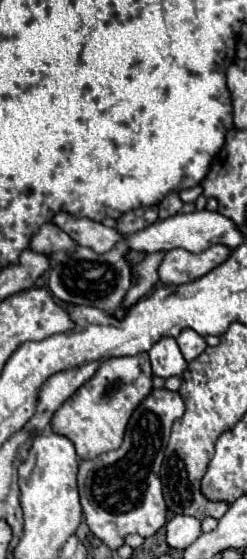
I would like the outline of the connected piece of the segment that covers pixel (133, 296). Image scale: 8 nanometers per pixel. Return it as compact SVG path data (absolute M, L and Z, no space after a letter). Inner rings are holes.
M158 252L158 254L148 254L142 262L138 262L134 268L132 268L132 274L134 274L134 280L132 280L132 286L126 294L126 300L124 300L124 306L120 310L116 310L116 318L122 318L126 308L132 306L136 300L140 300L142 296L146 296L152 286L158 282L158 266L160 266L160 260L162 260L164 252Z

